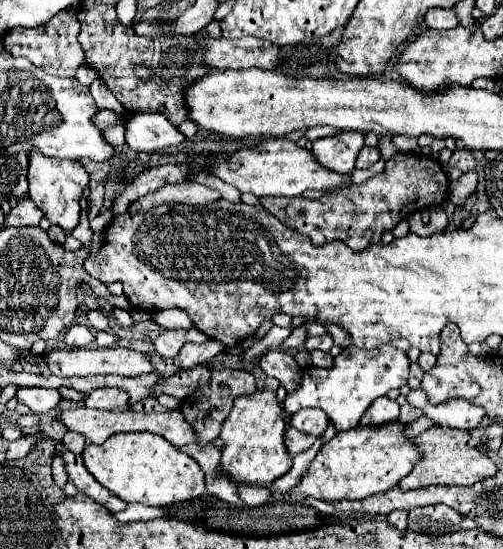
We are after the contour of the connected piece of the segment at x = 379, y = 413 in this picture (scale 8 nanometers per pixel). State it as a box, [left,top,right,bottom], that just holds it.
[361,396,399,426]

